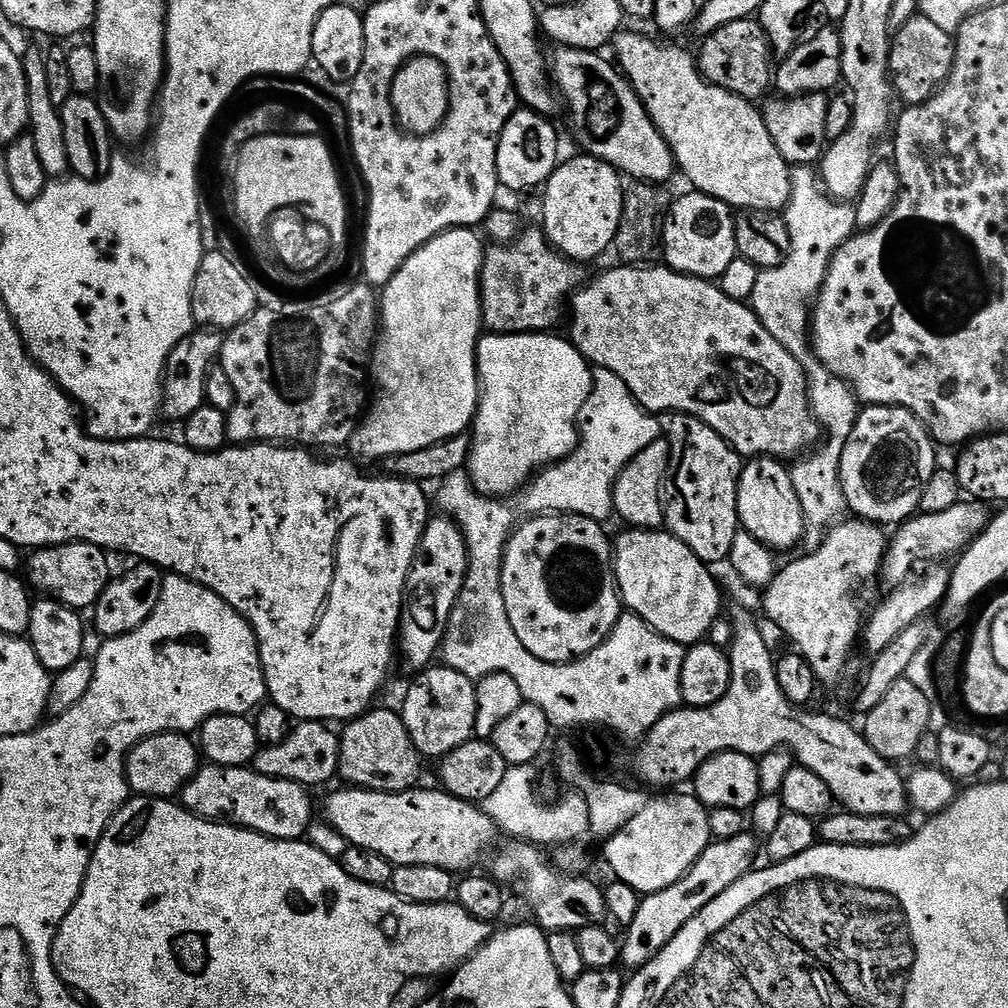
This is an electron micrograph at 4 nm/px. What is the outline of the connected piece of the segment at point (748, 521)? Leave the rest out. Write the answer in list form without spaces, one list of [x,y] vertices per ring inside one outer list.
[[[761,456],[747,461],[740,469],[738,514],[740,526],[767,548],[792,548],[804,539],[804,511],[794,490],[792,475],[779,459]]]

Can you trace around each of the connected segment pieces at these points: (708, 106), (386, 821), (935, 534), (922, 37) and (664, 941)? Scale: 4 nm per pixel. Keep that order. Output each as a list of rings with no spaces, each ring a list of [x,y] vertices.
[[[621,31],[614,41],[618,67],[644,103],[648,117],[670,146],[676,167],[681,173],[684,171],[685,178],[692,183],[689,185],[697,192],[705,192],[708,196],[726,202],[734,210],[783,213],[790,202],[792,168],[782,158],[782,154],[778,154],[774,138],[770,138],[770,130],[766,130],[763,111],[753,101],[744,100],[733,92],[708,83],[701,76],[693,53],[691,56],[672,44],[659,44],[648,36],[628,31]]]
[[[344,786],[328,800],[324,812],[332,828],[353,848],[374,850],[393,864],[399,866],[438,866],[453,874],[464,874],[480,860],[480,855],[491,846],[498,835],[498,827],[482,810],[479,803],[460,800],[449,792],[431,792],[423,786],[406,792],[369,792],[366,788]]]
[[[975,498],[967,502],[950,506],[950,510],[942,510],[942,514],[917,514],[899,525],[895,529],[896,537],[893,540],[891,537],[884,554],[883,579],[888,579],[889,585],[899,586],[913,575],[912,567],[915,564],[924,566],[929,562],[944,562],[947,556],[955,557],[963,553],[964,549],[983,532],[990,519],[987,503]]]
[[[912,16],[908,22],[895,29],[888,49],[888,70],[894,92],[908,106],[924,104],[940,90],[948,80],[954,66],[956,41],[953,33],[941,30],[930,18]]]
[[[748,830],[744,831],[738,838],[712,842],[680,881],[674,882],[672,886],[667,886],[664,890],[658,890],[657,893],[645,895],[640,901],[632,923],[627,925],[628,937],[623,937],[622,940],[620,958],[623,967],[635,970],[641,968],[643,964],[649,964],[672,941],[674,934],[678,934],[678,930],[682,930],[682,926],[686,926],[686,922],[690,922],[690,918],[694,918],[694,914],[698,914],[711,900],[718,898],[718,894],[722,894],[722,890],[734,886],[734,882],[738,882],[748,872],[753,871],[754,865],[757,863],[757,861],[755,862],[756,842],[758,842],[757,837]]]

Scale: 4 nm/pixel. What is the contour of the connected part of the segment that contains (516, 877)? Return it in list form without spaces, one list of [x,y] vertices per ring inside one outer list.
[[[508,842],[496,860],[496,869],[490,875],[497,884],[509,886],[516,884],[515,891],[524,896],[532,907],[535,923],[545,933],[571,932],[586,927],[587,924],[599,924],[605,919],[604,893],[601,885],[591,884],[580,874],[560,871],[551,859],[543,856],[541,849],[532,843]]]

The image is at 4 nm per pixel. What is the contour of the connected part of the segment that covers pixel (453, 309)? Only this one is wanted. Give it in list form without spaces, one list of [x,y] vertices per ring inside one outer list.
[[[452,228],[438,234],[412,254],[379,293],[378,339],[370,361],[374,399],[356,433],[348,439],[346,448],[353,452],[353,457],[361,456],[356,457],[361,461],[384,462],[391,457],[417,452],[426,446],[465,435],[471,429],[480,404],[476,343],[482,335],[480,271],[486,251],[476,234],[470,228]]]

